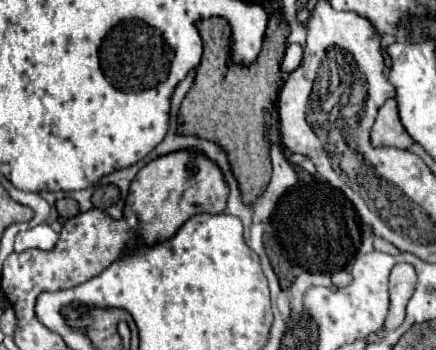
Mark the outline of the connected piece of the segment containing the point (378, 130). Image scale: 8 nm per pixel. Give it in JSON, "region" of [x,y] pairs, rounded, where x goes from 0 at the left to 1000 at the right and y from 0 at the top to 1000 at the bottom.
{"region":[[[897,280],[888,286],[860,337],[860,354],[851,366],[851,411],[865,423],[938,423],[947,411],[947,394],[929,377],[920,343],[915,343],[915,314],[911,291]]]}

